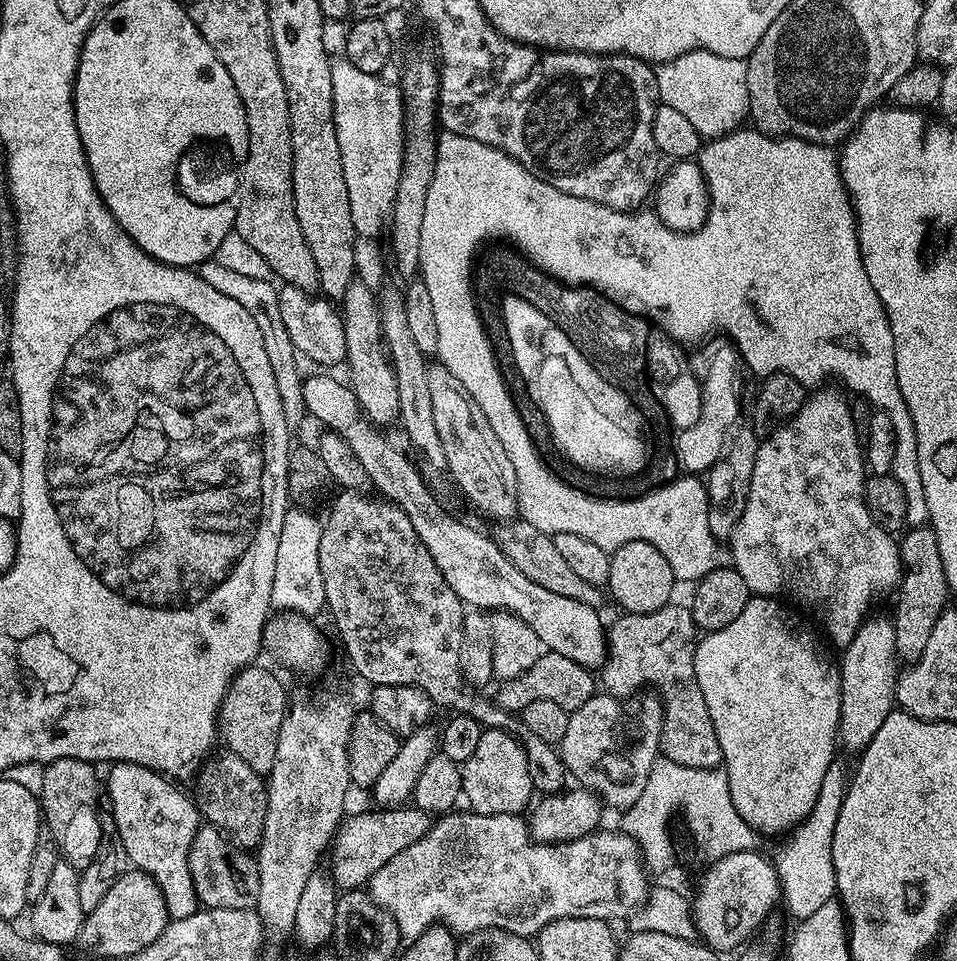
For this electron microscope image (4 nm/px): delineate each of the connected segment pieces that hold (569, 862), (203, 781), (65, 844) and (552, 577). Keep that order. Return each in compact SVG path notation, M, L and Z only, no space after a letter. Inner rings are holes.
M453 810L441 815L433 823L427 836L418 838L418 842L414 842L412 846L406 846L406 850L402 850L402 854L394 854L394 858L390 858L390 862L386 862L386 866L382 866L380 870L373 874L372 879L366 885L366 891L372 897L372 900L378 902L378 906L382 906L396 919L400 927L400 935L405 941L417 940L426 929L433 927L433 925L443 925L443 927L456 934L467 934L487 928L504 928L508 932L513 932L516 936L532 938L535 937L537 932L540 932L550 922L554 922L558 918L598 918L599 920L617 922L616 920L622 919L623 916L629 915L628 917L631 917L633 913L644 907L645 901L649 897L650 883L648 884L648 879L650 879L650 876L644 867L644 861L640 859L640 847L623 830L616 830L616 832L597 830L591 832L588 836L583 836L571 842L543 844L529 834L528 822L523 815L498 814L497 816L487 816L471 810L460 811Z
M220 750L209 755L201 763L194 783L200 791L198 807L203 819L209 825L219 828L235 847L237 844L240 848L259 849L260 839L264 833L266 802L268 801L268 786L265 777L255 772L250 766L246 766L246 762L238 758L238 754Z
M58 758L43 767L45 777L38 799L46 831L54 838L63 859L77 866L87 865L95 861L92 859L100 852L100 839L106 836L105 829L100 827L101 813L96 812L96 799L102 796L102 780L96 777L97 765L78 758Z
M522 518L501 523L497 528L500 529L494 532L494 539L501 548L502 554L506 554L506 557L514 562L514 565L518 566L531 581L538 583L539 586L544 586L551 593L562 594L565 598L574 599L575 602L588 604L594 609L601 607L601 589L595 588L590 582L582 582L582 578L578 578L578 574L574 574L574 570L570 570L569 564L559 556L552 537L548 533L538 530L538 526L530 526L530 522L526 522Z

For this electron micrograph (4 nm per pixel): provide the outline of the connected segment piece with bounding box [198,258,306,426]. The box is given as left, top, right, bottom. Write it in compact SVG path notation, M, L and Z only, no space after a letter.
M216 258L205 260L203 264L199 265L198 275L210 286L214 286L214 290L218 290L218 294L226 294L226 298L234 298L234 302L246 306L246 310L250 310L250 318L254 318L254 322L258 322L258 330L262 330L262 343L266 346L266 358L270 358L270 370L274 370L274 386L278 386L284 417L287 418L289 425L296 426L306 420L303 404L303 379L302 373L300 374L296 369L296 360L298 361L296 347L290 342L290 338L284 335L282 316L278 314L275 306L258 308L251 290L248 289L247 274L239 272L236 268L227 268L218 261L219 259Z

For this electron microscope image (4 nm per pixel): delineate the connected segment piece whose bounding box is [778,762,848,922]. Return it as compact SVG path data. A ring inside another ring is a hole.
M832 763L826 770L826 778L822 778L822 790L818 794L814 810L804 821L796 825L783 841L784 853L781 854L780 860L778 859L779 867L782 869L782 900L785 905L788 903L788 912L793 916L793 921L799 922L810 918L810 914L822 910L822 906L826 906L826 902L830 902L836 896L836 827L838 810L842 810L847 789L846 772L844 776L839 763Z

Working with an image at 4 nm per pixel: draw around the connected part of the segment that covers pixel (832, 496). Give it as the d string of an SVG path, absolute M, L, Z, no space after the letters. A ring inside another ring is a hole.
M824 386L813 391L805 399L798 414L794 414L783 424L773 428L770 435L764 438L761 444L758 444L754 458L754 474L750 478L750 494L746 498L746 510L742 510L742 518L738 518L738 526L730 538L730 545L732 544L730 564L738 574L742 574L742 582L746 582L749 593L757 596L783 598L785 601L793 600L794 603L809 608L813 618L828 631L829 638L834 643L840 644L839 646L847 646L854 638L860 623L869 615L870 609L868 607L871 606L872 599L879 592L889 591L888 593L891 593L900 583L902 569L900 566L900 545L897 537L876 525L864 501L864 482L866 479L864 450L862 441L854 432L849 397L843 391L840 391L841 393L835 392L834 389L828 387L832 386Z

